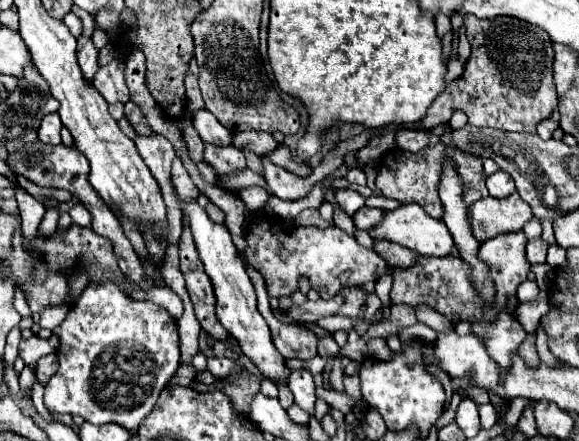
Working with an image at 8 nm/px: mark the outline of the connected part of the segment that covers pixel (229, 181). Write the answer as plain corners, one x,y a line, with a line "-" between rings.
249,168
245,169
241,173
230,176
217,175
217,185
229,191
257,185
264,188
265,191
269,191
269,195
273,195
273,193
271,193
271,189
267,187
267,183
265,182
263,176
254,173

